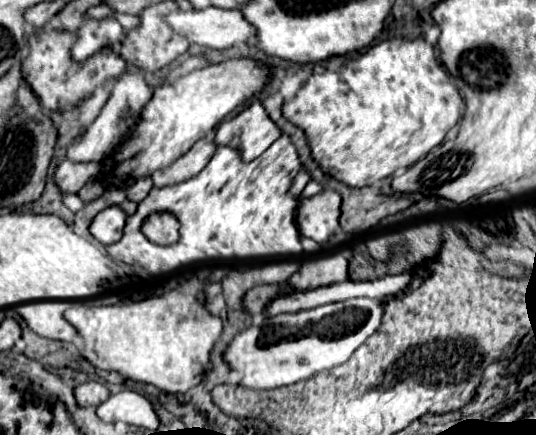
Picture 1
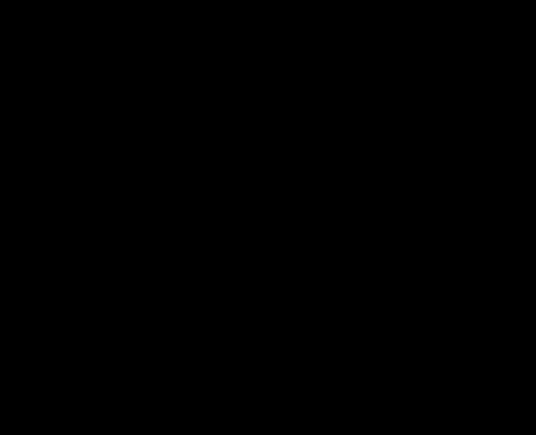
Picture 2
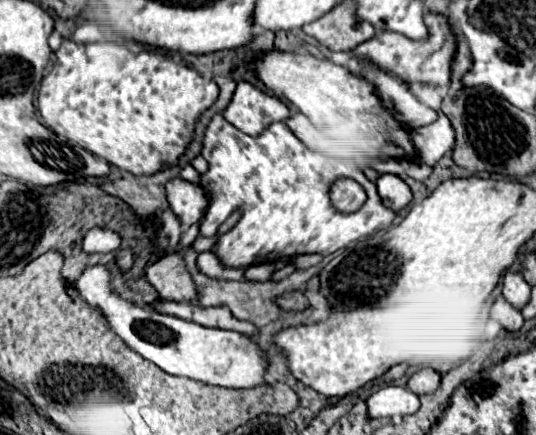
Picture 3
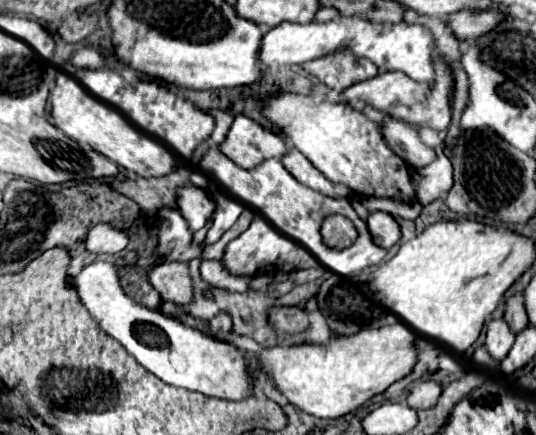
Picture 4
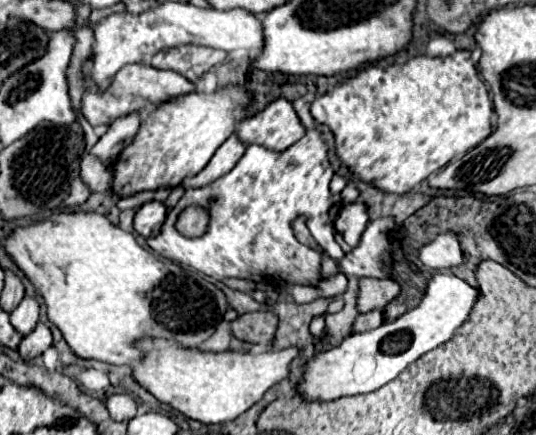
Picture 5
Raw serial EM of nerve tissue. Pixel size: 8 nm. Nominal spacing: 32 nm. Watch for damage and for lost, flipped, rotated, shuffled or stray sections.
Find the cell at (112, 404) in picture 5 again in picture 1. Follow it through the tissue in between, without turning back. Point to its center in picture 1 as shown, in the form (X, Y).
(87, 395)

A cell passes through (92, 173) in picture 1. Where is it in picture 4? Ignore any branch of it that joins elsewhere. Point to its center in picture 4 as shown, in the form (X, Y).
(434, 181)

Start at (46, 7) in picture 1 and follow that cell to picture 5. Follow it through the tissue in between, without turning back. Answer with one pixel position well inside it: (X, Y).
(52, 15)

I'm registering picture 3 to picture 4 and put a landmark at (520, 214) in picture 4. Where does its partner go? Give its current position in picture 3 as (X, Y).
(524, 170)

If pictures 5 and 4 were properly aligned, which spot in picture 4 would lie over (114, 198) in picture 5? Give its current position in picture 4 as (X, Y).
(415, 207)

